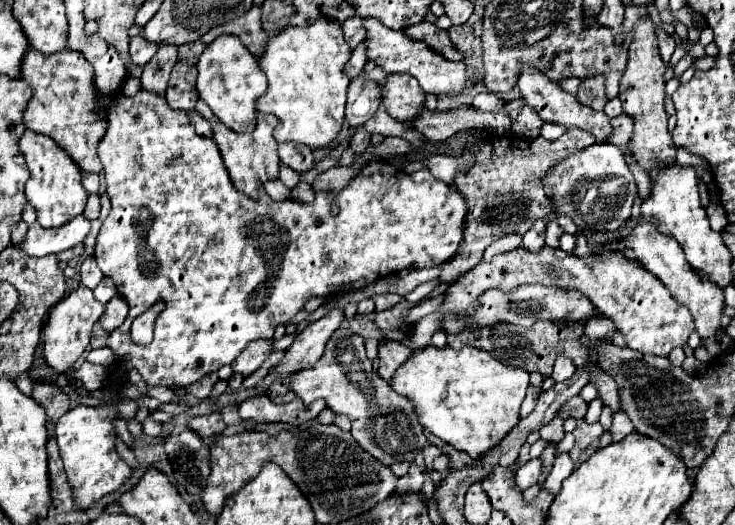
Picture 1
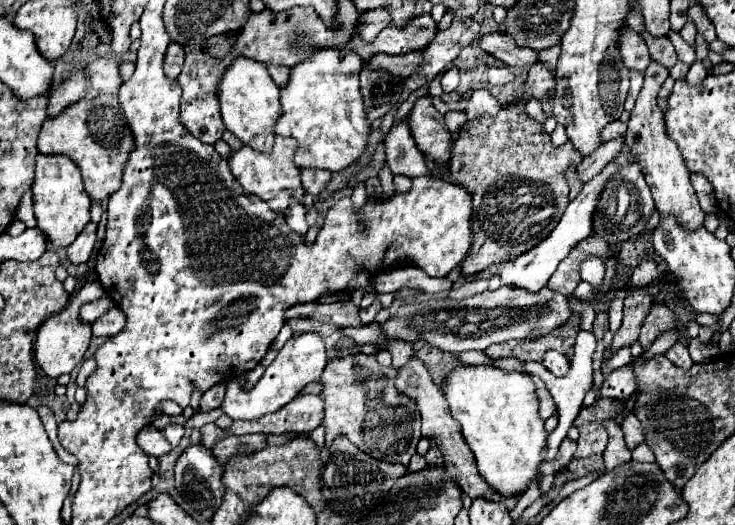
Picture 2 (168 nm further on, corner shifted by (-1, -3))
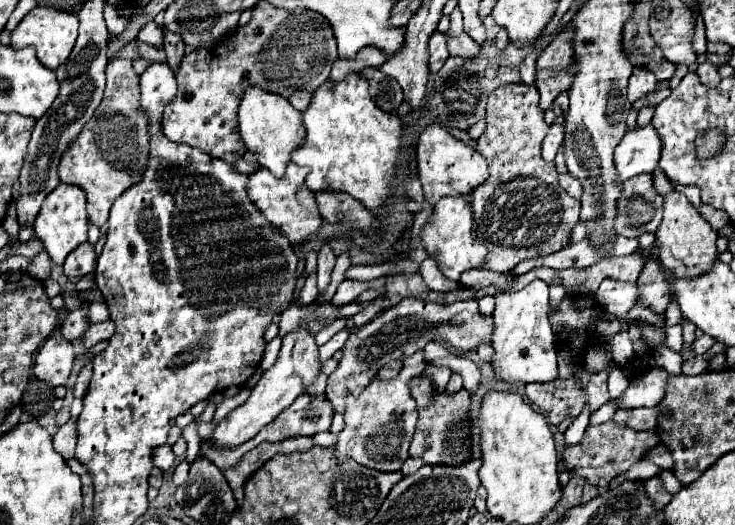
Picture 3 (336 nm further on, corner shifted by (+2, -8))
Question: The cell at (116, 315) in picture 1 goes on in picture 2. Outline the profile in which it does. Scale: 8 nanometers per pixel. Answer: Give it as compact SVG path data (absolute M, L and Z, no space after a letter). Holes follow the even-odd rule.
M115 306L115 308L111 308L111 310L107 310L91 328L91 332L93 332L93 336L103 336L103 338L111 338L111 336L115 336L115 334L119 334L121 330L123 330L123 326L125 326L125 316L123 316L123 312Z

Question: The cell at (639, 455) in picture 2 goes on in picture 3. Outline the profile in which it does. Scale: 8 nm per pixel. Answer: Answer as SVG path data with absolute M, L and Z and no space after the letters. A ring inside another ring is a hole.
M666 469L658 473L658 479L662 481L662 485L664 485L664 489L666 489L666 491L668 491L670 495L674 495L674 493L678 493L678 489L682 487L682 485L680 485L680 481L676 481L676 477L674 477L674 475L670 473L670 471L666 471Z

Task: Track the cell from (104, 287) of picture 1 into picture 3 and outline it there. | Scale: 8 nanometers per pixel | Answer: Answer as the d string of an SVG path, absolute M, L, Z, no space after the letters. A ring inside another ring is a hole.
M82 303L78 305L74 311L68 313L68 317L64 319L62 323L62 335L68 339L68 341L74 341L78 337L84 335L84 331L90 327L90 321L88 321L88 303Z

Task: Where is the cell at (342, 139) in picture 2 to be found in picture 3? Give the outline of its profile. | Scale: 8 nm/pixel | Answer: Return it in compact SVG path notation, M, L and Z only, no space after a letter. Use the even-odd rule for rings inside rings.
M358 73L346 75L340 83L326 79L314 89L306 111L302 111L302 123L306 129L304 143L292 151L292 161L310 167L306 175L308 189L314 193L344 191L362 201L366 209L378 211L390 193L388 185L400 149L402 121L398 117L390 119L372 103L366 79Z

